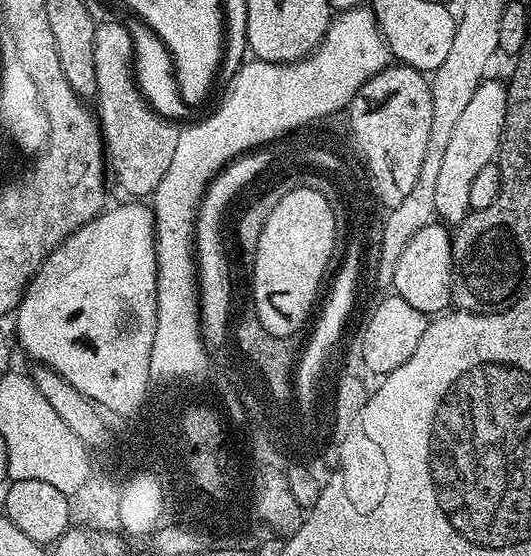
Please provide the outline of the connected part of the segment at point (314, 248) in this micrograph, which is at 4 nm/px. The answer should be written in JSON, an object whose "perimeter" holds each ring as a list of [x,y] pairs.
{"perimeter":[[[305,186],[298,187],[282,197],[281,202],[273,208],[273,212],[270,213],[261,231],[261,238],[253,257],[255,275],[249,282],[257,316],[270,334],[278,338],[289,338],[300,333],[298,330],[306,324],[311,309],[316,309],[315,297],[319,294],[323,273],[326,272],[327,265],[331,262],[331,253],[334,255],[336,250],[333,208],[326,194]]]}

